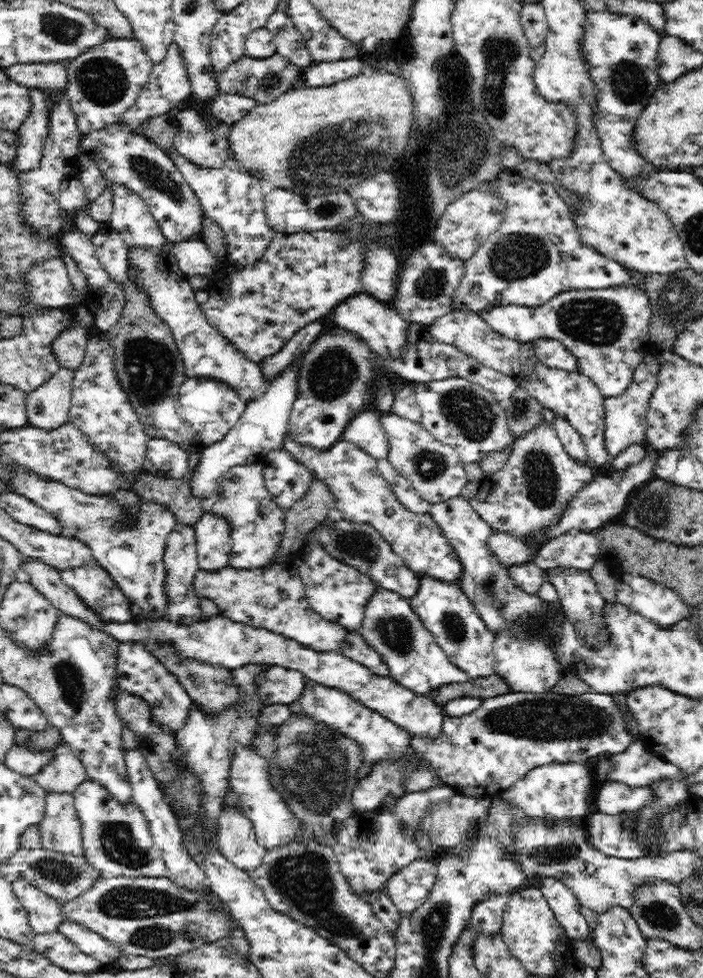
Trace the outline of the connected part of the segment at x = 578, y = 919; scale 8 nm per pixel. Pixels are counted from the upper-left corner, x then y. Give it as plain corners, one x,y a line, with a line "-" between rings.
546,877
542,886
536,887
543,892
556,920
572,940
588,939
593,943
594,937
591,937
592,933
590,933
593,930
588,927
584,915
579,911
580,901
568,886
554,877

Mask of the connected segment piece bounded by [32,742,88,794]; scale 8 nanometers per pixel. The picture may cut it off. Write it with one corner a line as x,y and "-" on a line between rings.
64,742
53,750
54,758
32,778
46,792
73,794
76,786
88,779
86,770

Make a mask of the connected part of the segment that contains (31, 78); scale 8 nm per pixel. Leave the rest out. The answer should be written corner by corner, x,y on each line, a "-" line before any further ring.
59,62
16,63
3,67
4,74
20,86
41,87
46,91
64,93
67,90
67,70

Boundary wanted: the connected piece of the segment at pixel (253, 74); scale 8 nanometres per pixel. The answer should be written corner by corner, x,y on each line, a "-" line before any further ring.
276,52
272,56
263,59
244,56
240,60
232,62
226,70
220,72
217,84
220,93
246,96
257,100
260,105
264,105
276,100
281,94
288,92
292,82
300,78
300,68

